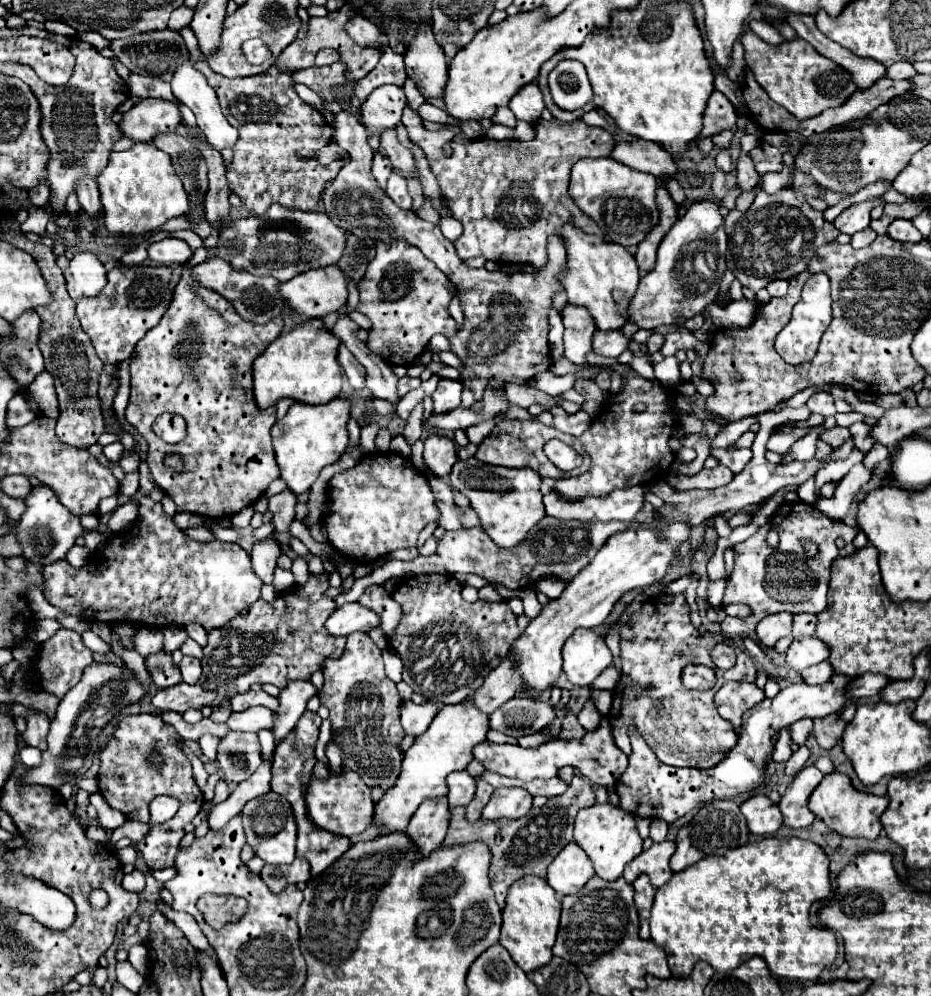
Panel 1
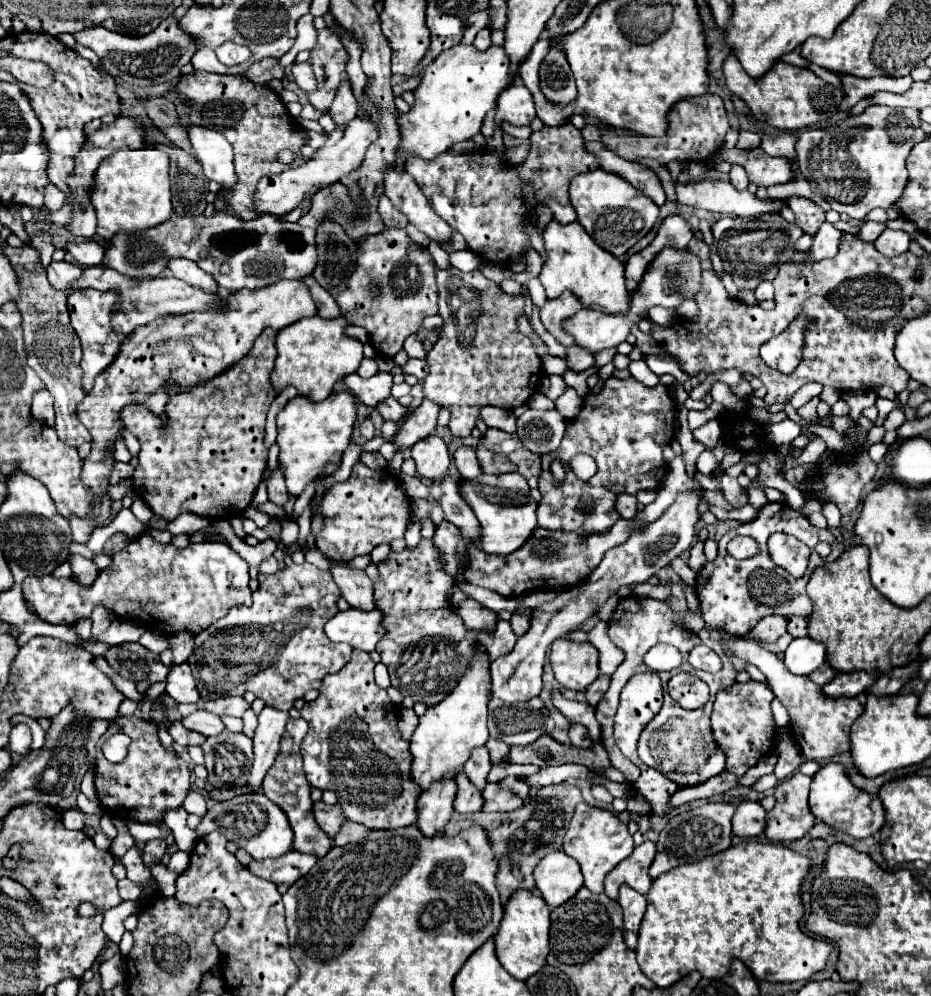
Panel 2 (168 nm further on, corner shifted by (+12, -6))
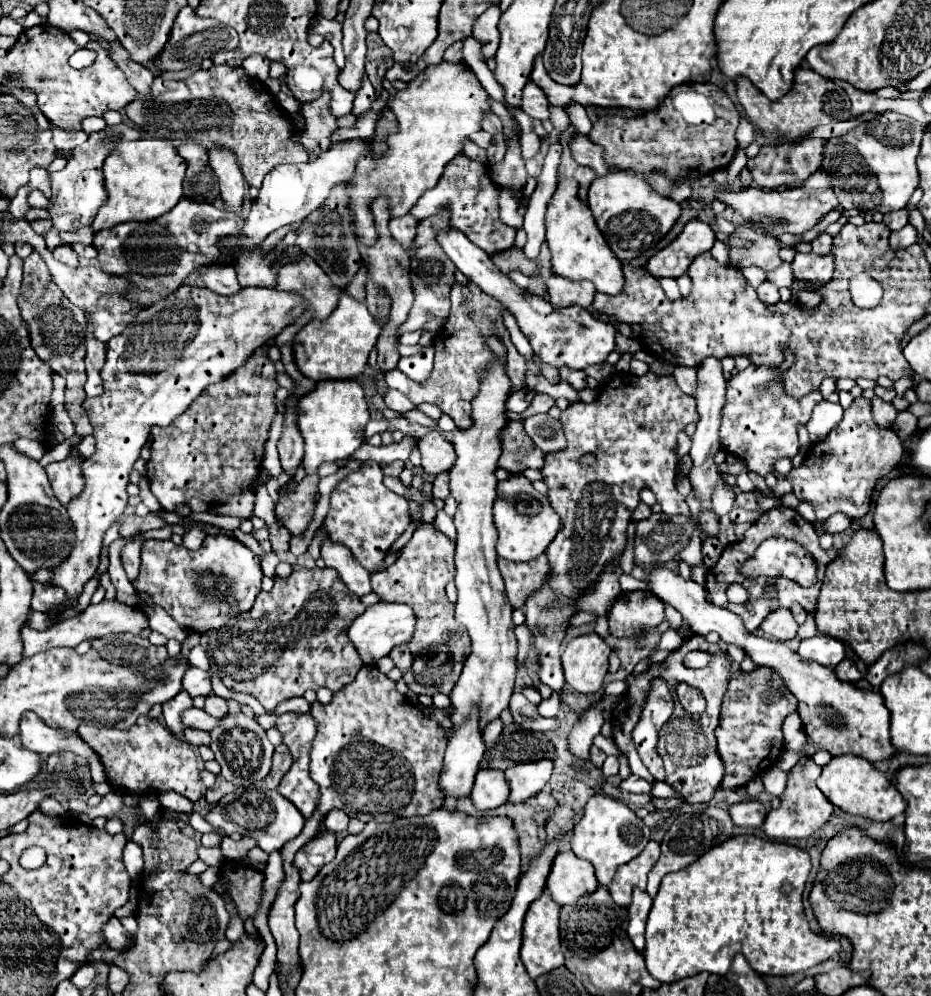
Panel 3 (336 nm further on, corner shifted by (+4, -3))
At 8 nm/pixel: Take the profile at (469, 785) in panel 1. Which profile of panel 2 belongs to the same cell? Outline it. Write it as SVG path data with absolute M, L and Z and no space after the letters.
M460 771L458 773L458 795L456 795L456 801L454 801L454 809L458 813L468 815L468 813L480 811L482 805L484 805L482 791L470 783L470 779L466 777L464 771Z

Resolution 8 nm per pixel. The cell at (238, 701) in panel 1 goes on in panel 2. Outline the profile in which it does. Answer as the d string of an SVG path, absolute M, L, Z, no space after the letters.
M222 697L222 699L214 699L214 701L206 701L204 709L210 713L216 713L216 715L242 717L244 711L250 709L250 705L246 703L244 697Z

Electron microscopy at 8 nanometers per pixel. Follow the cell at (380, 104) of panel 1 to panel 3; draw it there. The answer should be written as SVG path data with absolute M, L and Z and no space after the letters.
M364 138L354 140L342 140L332 144L322 156L318 156L316 162L306 164L284 164L266 174L258 198L252 202L252 210L246 218L246 224L242 228L242 234L250 238L248 244L242 244L242 248L256 248L262 244L262 240L274 232L276 228L284 224L296 224L302 222L310 212L314 212L318 206L324 204L324 200L330 194L330 188L334 188L340 182L350 182L350 176L354 176L354 168L362 152L370 150L370 142Z

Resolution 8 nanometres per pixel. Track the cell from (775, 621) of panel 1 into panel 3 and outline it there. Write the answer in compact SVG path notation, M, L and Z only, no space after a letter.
M778 608L774 612L770 612L770 616L766 616L766 620L762 622L762 632L776 638L776 640L790 640L796 636L798 624L792 618L792 612L788 608Z

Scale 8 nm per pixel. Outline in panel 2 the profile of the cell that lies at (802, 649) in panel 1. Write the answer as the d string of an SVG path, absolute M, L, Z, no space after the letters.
M810 637L794 639L784 653L786 667L798 675L808 675L816 671L824 663L824 659L826 659L826 647L822 643L812 641Z

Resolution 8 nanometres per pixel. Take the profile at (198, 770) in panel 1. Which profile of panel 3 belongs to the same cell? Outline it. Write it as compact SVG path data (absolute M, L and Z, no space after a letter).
M180 690L178 696L170 702L164 702L162 704L162 716L164 716L164 722L168 726L168 730L172 734L182 734L180 730L184 730L184 724L182 724L182 712L192 708L193 700L184 692Z

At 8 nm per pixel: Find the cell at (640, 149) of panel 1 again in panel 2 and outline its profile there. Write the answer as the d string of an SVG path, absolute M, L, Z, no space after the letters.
M698 181L698 183L676 183L678 203L716 211L722 215L732 217L758 217L764 213L780 215L782 209L788 205L786 199L768 199L762 201L748 189L738 191L730 181Z

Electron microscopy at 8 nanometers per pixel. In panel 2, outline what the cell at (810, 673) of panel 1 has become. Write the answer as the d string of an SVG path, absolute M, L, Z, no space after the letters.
M824 663L822 667L818 667L818 671L814 671L814 673L810 675L810 679L812 679L814 683L818 683L818 685L826 685L826 683L830 683L834 677L836 677L836 671L834 671L828 663Z

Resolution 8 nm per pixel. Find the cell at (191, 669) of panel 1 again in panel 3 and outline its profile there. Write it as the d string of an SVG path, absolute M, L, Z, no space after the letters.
M188 666L184 678L182 678L182 688L194 698L194 696L208 696L212 692L210 688L210 674L206 670L200 670L196 666Z

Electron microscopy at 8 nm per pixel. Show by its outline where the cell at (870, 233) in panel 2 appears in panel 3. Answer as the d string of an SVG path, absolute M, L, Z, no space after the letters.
M906 208L884 214L884 224L886 224L890 230L900 230L900 228L904 228L904 226L908 224L908 212L906 212Z

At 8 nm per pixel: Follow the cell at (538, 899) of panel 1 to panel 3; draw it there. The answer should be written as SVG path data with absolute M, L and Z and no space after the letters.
M544 890L538 900L534 900L524 916L524 928L522 928L522 948L520 958L522 964L532 980L538 976L558 968L564 964L564 954L560 950L560 927L559 927L560 906L552 900L552 896Z

